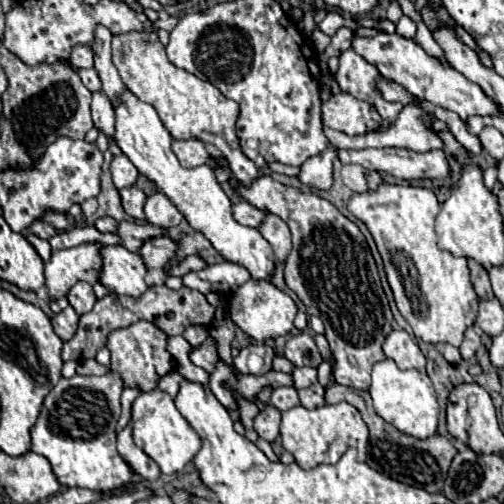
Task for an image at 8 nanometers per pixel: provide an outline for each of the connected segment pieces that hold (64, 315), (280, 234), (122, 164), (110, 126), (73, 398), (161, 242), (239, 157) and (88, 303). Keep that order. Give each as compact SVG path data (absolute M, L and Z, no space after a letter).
M65 307L65 309L63 309L61 313L57 313L51 321L53 321L55 333L57 333L63 341L67 341L67 339L71 339L71 335L75 335L75 331L77 331L79 315L77 315L71 307Z
M263 211L263 213L265 213L265 217L263 217L261 225L259 225L259 233L271 243L277 263L283 263L285 257L289 255L289 251L291 251L289 227L277 215L273 215L269 211Z
M117 155L111 163L111 175L113 175L115 187L123 189L123 187L133 187L135 185L135 181L139 177L139 171L125 155Z
M93 93L93 101L91 101L91 111L93 111L93 123L95 127L105 133L109 139L113 139L115 135L115 111L111 107L111 101L107 99L107 95Z
M105 373L101 377L83 377L75 375L71 379L59 379L59 383L51 389L51 393L45 397L41 413L31 427L31 451L43 455L57 477L57 481L65 487L85 487L91 491L109 491L115 487L121 487L129 483L133 477L133 471L127 467L123 457L117 453L117 435L115 435L115 425L121 415L121 397L123 391L123 381L115 373Z
M163 235L159 239L149 239L147 243L143 243L139 253L149 269L163 269L175 257L177 243L171 237Z
M131 31L125 35L113 35L111 53L113 53L113 65L117 67L125 87L139 101L155 107L165 129L171 133L173 139L197 137L203 139L207 145L217 147L217 151L221 151L221 155L227 159L233 177L243 187L249 187L259 177L257 165L243 155L239 147L239 139L235 135L235 119L239 115L239 105L227 99L211 83L201 81L199 77L183 69L177 69L167 59L165 47L161 45L157 33Z
M83 281L75 283L75 285L69 289L67 299L69 299L69 305L71 305L79 315L91 311L93 305L95 305L95 301L97 301L97 297L95 297L95 293L93 293L93 287L91 287L89 283L83 283Z

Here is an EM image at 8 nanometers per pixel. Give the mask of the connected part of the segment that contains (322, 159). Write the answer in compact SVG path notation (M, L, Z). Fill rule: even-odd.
M329 147L327 151L309 157L297 175L297 179L305 185L311 185L315 189L331 189L333 185L333 159L337 157L337 151Z

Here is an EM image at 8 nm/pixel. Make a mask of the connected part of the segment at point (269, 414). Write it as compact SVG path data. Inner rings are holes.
M263 405L259 415L255 417L255 431L261 439L273 443L279 435L279 423L281 423L281 411L273 405Z

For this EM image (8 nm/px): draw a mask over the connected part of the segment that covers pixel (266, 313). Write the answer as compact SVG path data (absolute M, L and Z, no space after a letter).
M247 281L243 287L239 287L227 301L227 313L233 319L233 323L245 331L249 337L257 339L257 341L265 341L265 339L275 339L281 335L287 335L293 329L293 319L297 313L295 301L283 293L281 289L277 289L271 281Z

